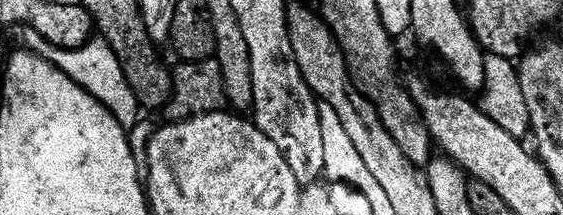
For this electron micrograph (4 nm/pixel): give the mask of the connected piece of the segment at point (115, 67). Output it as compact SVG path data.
M30 35L28 37L28 47L43 59L49 60L56 64L57 69L63 74L70 76L75 83L83 86L83 90L87 90L99 103L105 108L111 110L111 114L116 120L127 130L133 130L137 124L137 112L139 113L139 105L135 94L129 89L127 78L123 74L123 66L119 62L119 58L115 58L115 54L111 50L111 46L106 44L100 38L94 38L89 43L84 44L82 48L56 48L53 44L48 44L41 36Z

